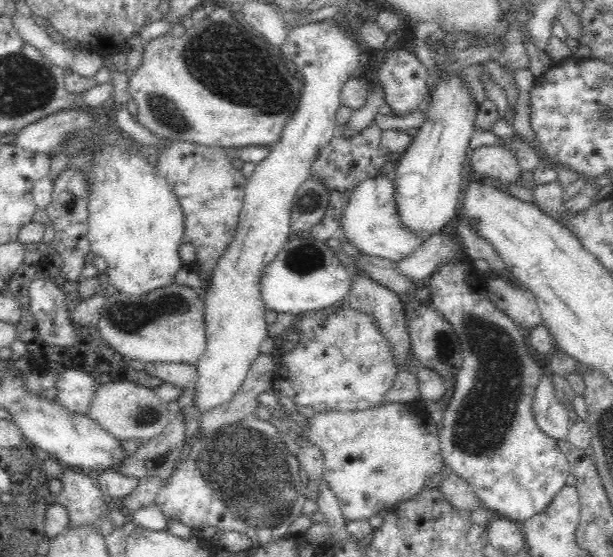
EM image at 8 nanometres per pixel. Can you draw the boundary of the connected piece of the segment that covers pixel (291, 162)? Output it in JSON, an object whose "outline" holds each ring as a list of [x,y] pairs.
{"outline":[[[333,19],[319,22],[300,24],[289,30],[282,53],[290,59],[298,69],[302,78],[300,101],[296,111],[286,119],[282,127],[281,137],[270,151],[270,154],[247,179],[244,205],[240,213],[240,223],[231,244],[224,250],[222,257],[212,271],[212,279],[205,293],[204,321],[206,332],[205,352],[195,363],[197,377],[195,379],[193,402],[194,407],[202,414],[215,407],[228,403],[238,395],[240,387],[248,375],[252,362],[259,356],[262,341],[269,337],[268,324],[264,319],[265,306],[261,296],[261,279],[268,264],[276,259],[278,251],[284,247],[291,231],[291,208],[298,187],[307,181],[312,173],[312,165],[321,155],[322,149],[330,145],[335,137],[338,125],[335,120],[336,112],[341,106],[341,89],[359,68],[362,50],[352,37],[346,34],[343,27]]]}

